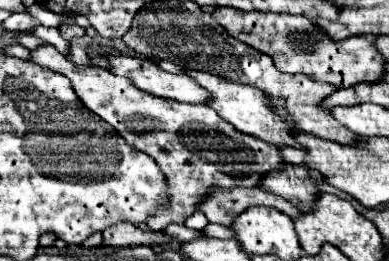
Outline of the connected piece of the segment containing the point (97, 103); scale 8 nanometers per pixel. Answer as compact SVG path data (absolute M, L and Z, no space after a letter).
M42 44L32 50L30 62L66 76L88 110L106 120L128 144L146 152L160 164L160 170L168 176L172 208L168 212L160 212L160 216L152 216L148 222L152 230L162 230L170 222L182 224L212 186L258 186L264 172L280 168L282 164L282 156L272 144L238 132L206 104L182 104L150 96L148 92L140 92L130 80L114 76L104 68L74 66L52 44Z

